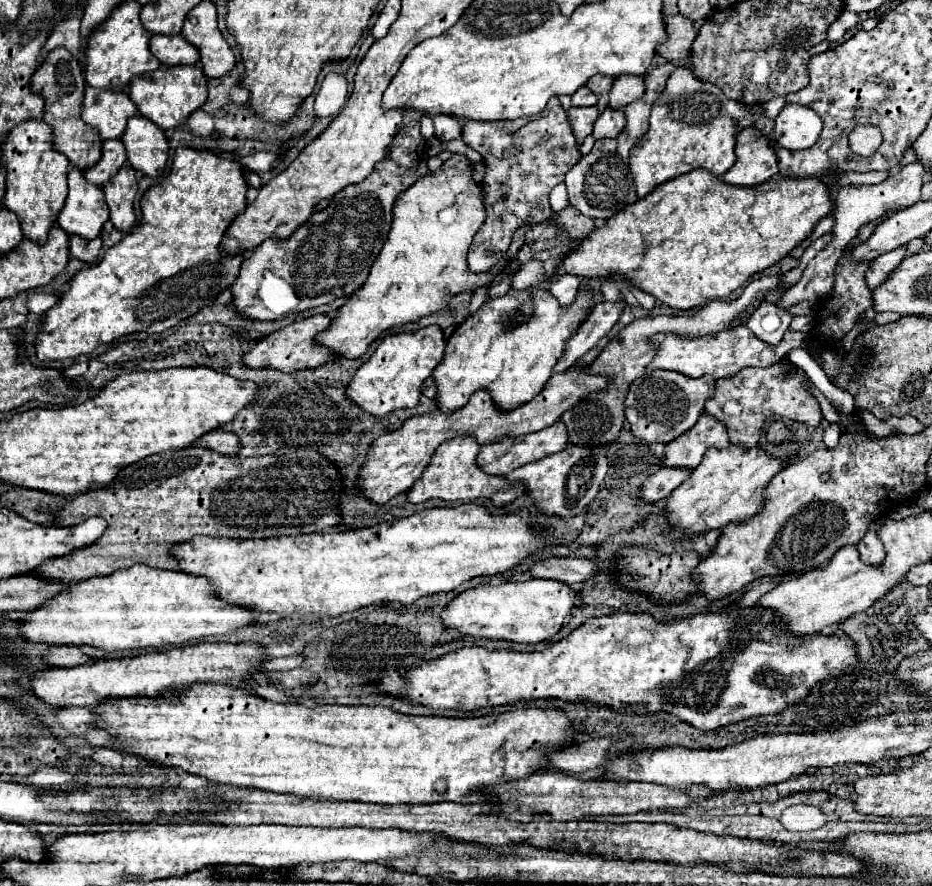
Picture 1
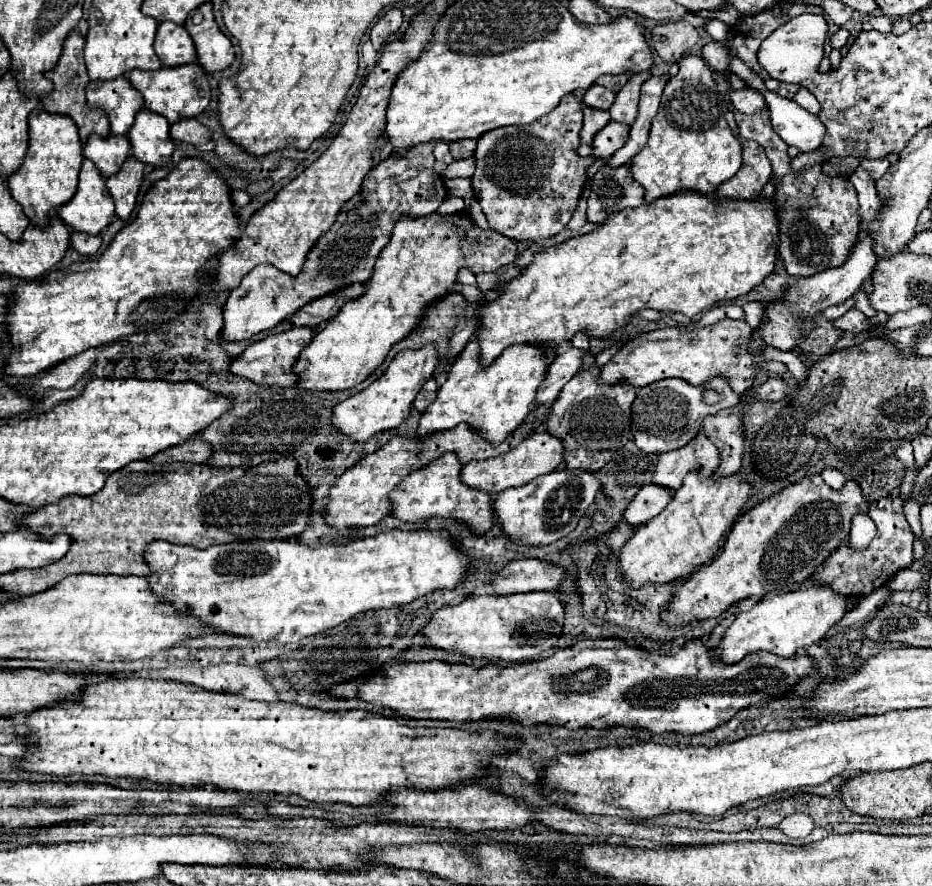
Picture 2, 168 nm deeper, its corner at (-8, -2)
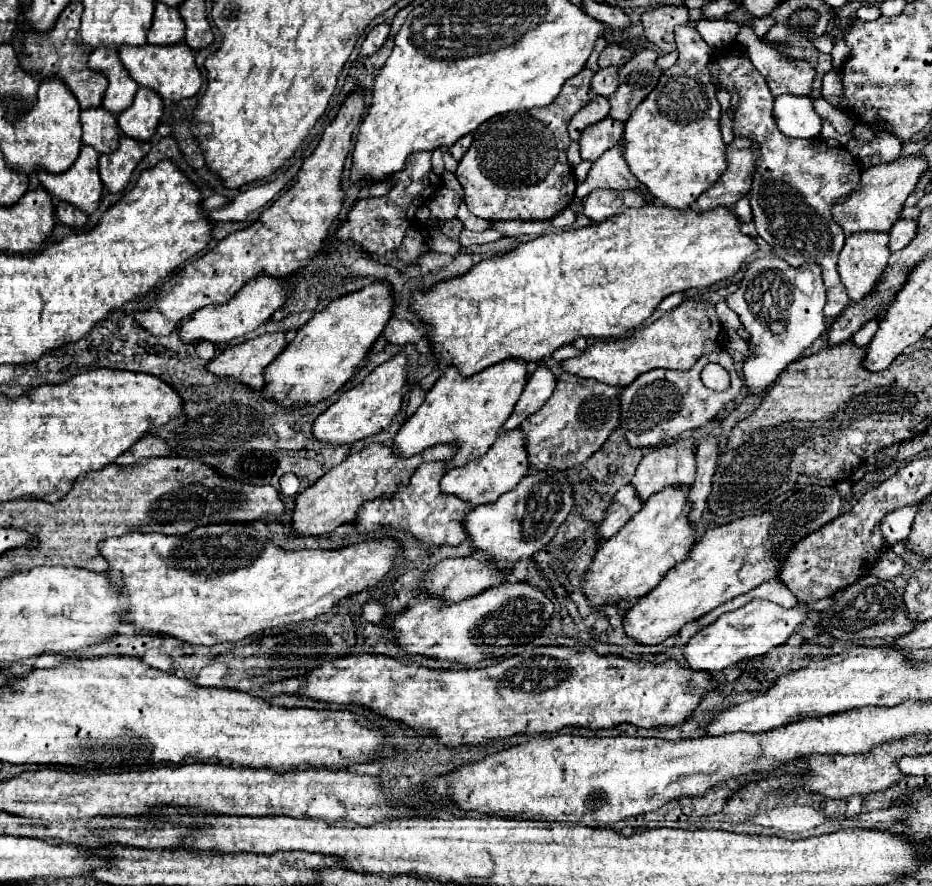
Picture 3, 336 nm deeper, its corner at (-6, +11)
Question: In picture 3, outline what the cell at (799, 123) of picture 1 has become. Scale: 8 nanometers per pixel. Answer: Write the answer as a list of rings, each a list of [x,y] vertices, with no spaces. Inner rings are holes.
[[[791,94],[777,96],[773,118],[779,130],[789,138],[817,138],[821,134],[821,118],[811,98]]]

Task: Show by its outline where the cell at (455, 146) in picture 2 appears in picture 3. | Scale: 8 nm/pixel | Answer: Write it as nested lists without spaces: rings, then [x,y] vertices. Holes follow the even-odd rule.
[[[467,134],[467,136],[463,136],[463,140],[457,140],[451,148],[449,148],[449,152],[451,152],[451,156],[459,162],[461,158],[463,158],[463,154],[467,152],[467,148],[469,148],[469,144],[471,144],[471,140],[473,140],[473,136],[471,134]]]

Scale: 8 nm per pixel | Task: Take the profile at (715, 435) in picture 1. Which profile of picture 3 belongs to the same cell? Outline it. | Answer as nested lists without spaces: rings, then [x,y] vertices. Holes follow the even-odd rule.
[[[691,438],[663,448],[649,448],[631,480],[641,502],[671,488],[691,486],[695,480],[695,446]]]

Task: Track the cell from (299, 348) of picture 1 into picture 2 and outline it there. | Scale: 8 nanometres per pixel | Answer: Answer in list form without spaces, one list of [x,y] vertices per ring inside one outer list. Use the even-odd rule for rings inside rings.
[[[293,327],[293,329],[277,333],[277,335],[267,335],[265,339],[251,343],[237,359],[233,359],[231,371],[235,375],[247,377],[247,379],[251,379],[253,383],[259,383],[259,385],[293,387],[299,381],[299,375],[293,373],[293,365],[297,363],[299,353],[313,339],[313,335],[315,335],[315,331],[311,327]]]

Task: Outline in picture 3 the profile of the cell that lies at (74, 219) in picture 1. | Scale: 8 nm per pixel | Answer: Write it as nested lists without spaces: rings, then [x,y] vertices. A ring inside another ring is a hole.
[[[81,146],[79,158],[67,172],[63,172],[63,176],[47,176],[47,172],[37,172],[37,176],[53,198],[65,200],[85,214],[93,214],[103,194],[97,160],[99,154],[91,146]]]

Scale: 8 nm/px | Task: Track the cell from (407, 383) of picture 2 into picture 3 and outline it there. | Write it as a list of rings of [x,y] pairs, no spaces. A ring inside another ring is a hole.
[[[397,354],[389,362],[375,368],[361,384],[343,392],[335,404],[331,404],[321,416],[317,416],[317,420],[313,422],[313,436],[319,442],[343,446],[385,430],[401,408],[403,388],[407,380],[405,364],[407,364],[407,358],[403,354]]]

